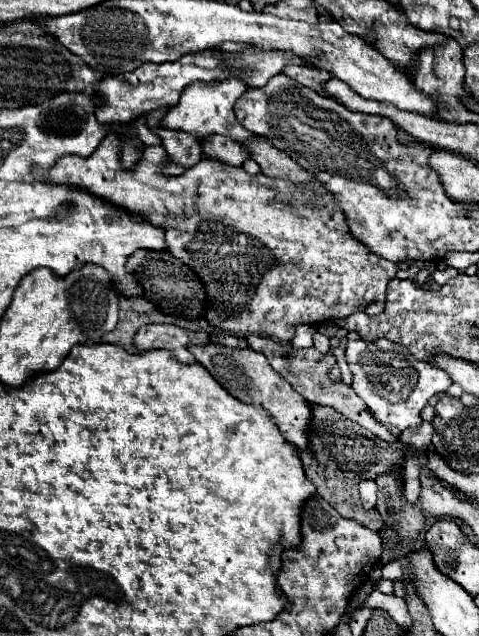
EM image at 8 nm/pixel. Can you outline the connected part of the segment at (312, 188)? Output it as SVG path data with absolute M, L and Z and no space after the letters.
M107 135L89 159L61 157L43 177L57 183L81 185L117 207L143 215L151 225L163 227L171 255L189 265L203 281L207 295L203 317L213 327L231 335L257 333L277 341L291 341L295 327L301 323L315 325L327 319L345 319L355 311L363 311L373 301L385 301L387 283L399 271L397 263L369 253L363 243L357 243L349 235L341 209L319 181L295 185L263 173L249 175L243 167L231 167L209 157L203 157L179 177L165 177L161 175L161 165L167 163L163 147L145 147L139 165L133 171L123 171L119 149L117 135Z

